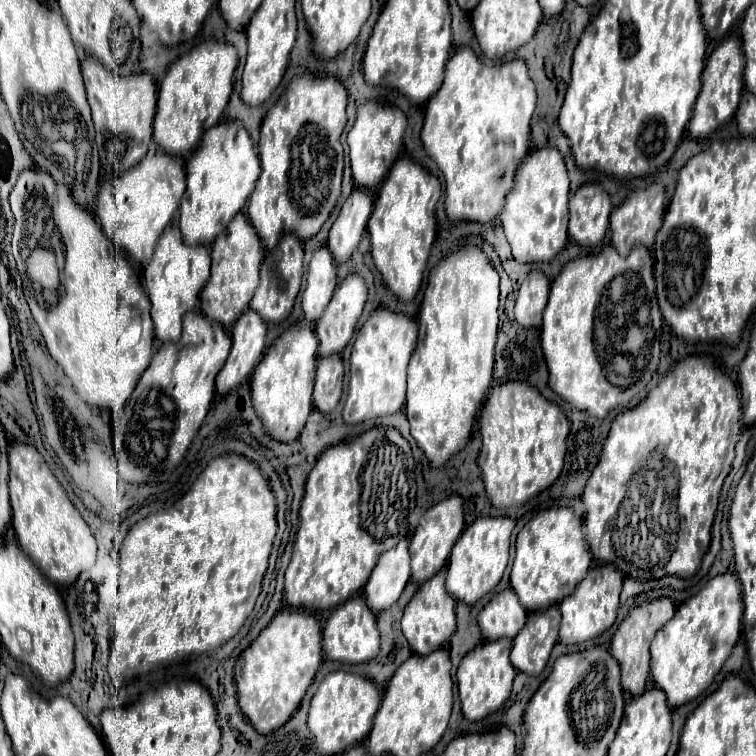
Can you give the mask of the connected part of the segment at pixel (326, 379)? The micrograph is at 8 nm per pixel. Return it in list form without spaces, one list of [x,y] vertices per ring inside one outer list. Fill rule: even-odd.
[[[340,354],[320,358],[318,370],[316,370],[316,384],[314,384],[314,406],[328,414],[336,408],[340,396],[342,396],[342,358]]]

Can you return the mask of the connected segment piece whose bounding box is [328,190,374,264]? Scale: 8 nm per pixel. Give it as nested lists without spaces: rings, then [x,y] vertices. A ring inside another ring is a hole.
[[[352,192],[344,202],[338,220],[330,228],[328,248],[336,264],[344,264],[358,250],[358,244],[366,232],[368,218],[372,214],[374,200],[366,192]]]

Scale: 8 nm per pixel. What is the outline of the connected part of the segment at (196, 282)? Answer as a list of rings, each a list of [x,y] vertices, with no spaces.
[[[168,228],[160,236],[156,244],[156,252],[152,262],[144,270],[144,288],[152,302],[152,320],[154,332],[160,342],[176,342],[182,334],[182,318],[186,312],[194,310],[198,302],[198,294],[204,288],[210,276],[210,250],[208,248],[192,248],[182,242],[180,230]]]

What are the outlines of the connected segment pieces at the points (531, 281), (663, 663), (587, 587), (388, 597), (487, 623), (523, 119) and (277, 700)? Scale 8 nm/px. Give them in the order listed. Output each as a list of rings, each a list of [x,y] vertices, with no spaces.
[[[532,270],[522,282],[516,298],[516,320],[522,328],[540,328],[548,302],[550,282],[540,270]]]
[[[734,574],[712,578],[700,594],[678,606],[674,618],[660,628],[650,646],[650,676],[652,682],[666,694],[668,706],[678,708],[700,696],[722,670],[738,636],[744,604],[740,582]]]
[[[600,564],[588,572],[588,576],[580,582],[580,588],[572,592],[572,596],[566,596],[560,602],[560,642],[562,644],[582,644],[586,640],[592,640],[606,632],[618,616],[618,600],[622,590],[622,574],[612,564]]]
[[[400,540],[396,548],[380,556],[372,576],[364,588],[366,604],[372,612],[388,610],[400,598],[406,582],[410,580],[410,554],[408,540]]]
[[[508,588],[496,594],[478,614],[480,630],[484,632],[486,640],[500,640],[500,638],[516,638],[516,634],[526,624],[526,610],[516,600],[516,594]]]
[[[460,48],[450,60],[444,84],[426,106],[422,126],[422,144],[428,156],[438,164],[446,178],[446,214],[452,220],[494,224],[502,210],[506,194],[514,186],[514,174],[524,156],[530,152],[530,120],[536,110],[536,88],[528,76],[524,60],[512,60],[486,66],[472,48]]]
[[[282,612],[260,632],[236,666],[238,706],[260,734],[278,730],[298,710],[322,662],[320,624],[312,614]]]

